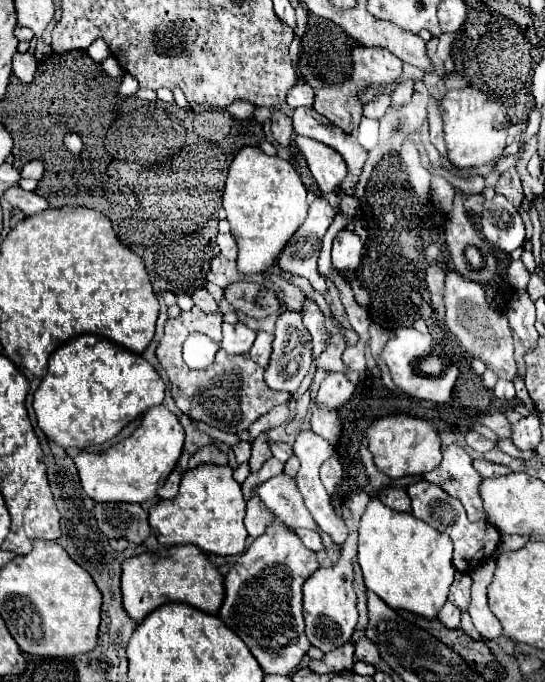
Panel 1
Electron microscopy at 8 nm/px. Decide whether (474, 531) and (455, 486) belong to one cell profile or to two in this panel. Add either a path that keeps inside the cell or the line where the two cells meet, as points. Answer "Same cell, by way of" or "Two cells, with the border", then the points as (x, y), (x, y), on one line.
Two cells, with the border (423, 479), (437, 484), (444, 492), (457, 498), (466, 509), (468, 518), (471, 521), (487, 519)

